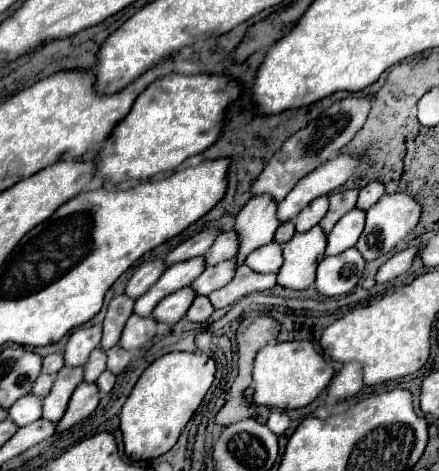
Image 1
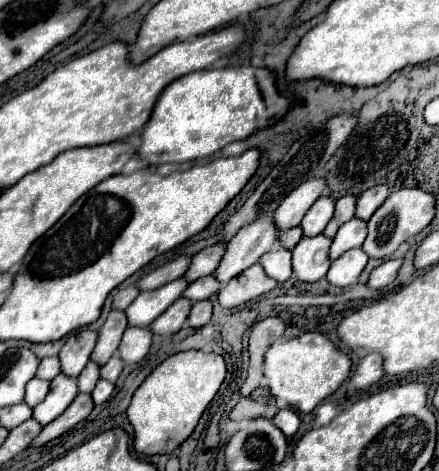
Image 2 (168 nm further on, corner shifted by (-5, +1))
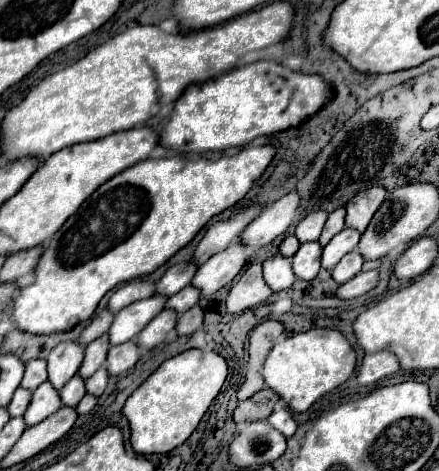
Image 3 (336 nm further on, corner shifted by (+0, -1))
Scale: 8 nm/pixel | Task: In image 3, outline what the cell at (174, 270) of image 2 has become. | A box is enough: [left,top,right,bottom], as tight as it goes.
[108,281,154,313]

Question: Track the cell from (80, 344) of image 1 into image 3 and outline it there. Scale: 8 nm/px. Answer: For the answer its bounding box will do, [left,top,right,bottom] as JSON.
[48,341,84,389]

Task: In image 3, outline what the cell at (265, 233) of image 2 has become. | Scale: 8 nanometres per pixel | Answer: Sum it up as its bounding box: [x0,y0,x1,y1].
[190,241,248,297]

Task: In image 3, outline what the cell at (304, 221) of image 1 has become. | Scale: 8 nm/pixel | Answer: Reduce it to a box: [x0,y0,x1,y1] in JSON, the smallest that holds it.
[294,209,328,243]

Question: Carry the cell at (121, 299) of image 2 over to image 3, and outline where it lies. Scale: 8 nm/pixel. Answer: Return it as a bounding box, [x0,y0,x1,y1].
[76,309,114,345]

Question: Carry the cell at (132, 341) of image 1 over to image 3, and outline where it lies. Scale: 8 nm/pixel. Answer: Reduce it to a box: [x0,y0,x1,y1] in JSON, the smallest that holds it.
[106,341,138,375]

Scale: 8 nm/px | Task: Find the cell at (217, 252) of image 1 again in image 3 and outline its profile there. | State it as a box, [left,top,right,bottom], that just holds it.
[154,261,196,297]

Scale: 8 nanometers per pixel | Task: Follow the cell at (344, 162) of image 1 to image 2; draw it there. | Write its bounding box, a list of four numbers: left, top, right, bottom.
[273,177,327,233]

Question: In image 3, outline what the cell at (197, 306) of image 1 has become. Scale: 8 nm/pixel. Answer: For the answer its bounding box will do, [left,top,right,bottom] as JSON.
[176,305,204,335]

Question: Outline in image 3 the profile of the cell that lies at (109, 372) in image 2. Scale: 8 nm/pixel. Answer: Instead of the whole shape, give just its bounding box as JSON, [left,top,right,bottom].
[84,369,108,397]

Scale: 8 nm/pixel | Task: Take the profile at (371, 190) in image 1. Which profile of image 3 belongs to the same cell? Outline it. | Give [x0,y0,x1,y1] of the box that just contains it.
[346,185,386,233]

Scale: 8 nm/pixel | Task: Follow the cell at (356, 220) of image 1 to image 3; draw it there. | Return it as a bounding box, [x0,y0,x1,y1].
[322,227,360,269]

